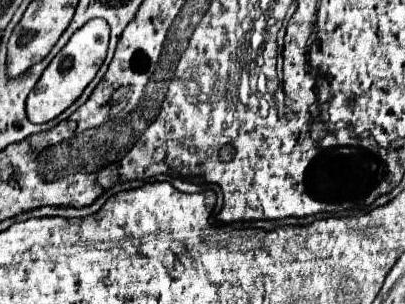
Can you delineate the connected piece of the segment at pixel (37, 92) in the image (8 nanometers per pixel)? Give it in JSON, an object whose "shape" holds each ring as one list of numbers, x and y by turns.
{"shape":[[90,19,84,27,80,27,70,41,64,45,64,49,52,59,52,63,44,69,40,81,32,89,26,101,26,113,30,121,34,123,48,123,60,113,64,113,86,89,86,85,96,77,100,65,106,59,108,51,108,39,110,39,110,27,104,19]]}

